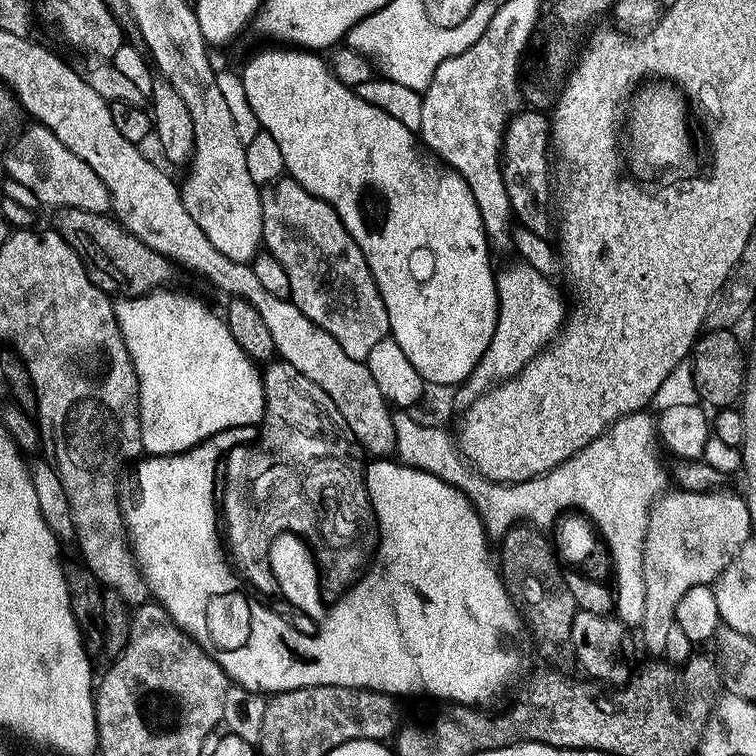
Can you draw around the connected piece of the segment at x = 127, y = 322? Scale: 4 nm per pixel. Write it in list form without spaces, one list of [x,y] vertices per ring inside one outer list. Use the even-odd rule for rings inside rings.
[[[157,290],[148,292],[144,296],[120,298],[115,301],[116,317],[122,338],[126,342],[126,350],[132,359],[132,365],[138,378],[138,390],[140,391],[140,425],[142,426],[142,446],[148,456],[176,456],[180,452],[187,452],[195,444],[210,439],[212,436],[224,434],[227,428],[244,428],[247,424],[259,425],[264,418],[264,381],[257,365],[234,342],[234,334],[230,334],[228,325],[219,315],[216,316],[200,300],[191,300],[188,296],[182,296],[173,290]]]

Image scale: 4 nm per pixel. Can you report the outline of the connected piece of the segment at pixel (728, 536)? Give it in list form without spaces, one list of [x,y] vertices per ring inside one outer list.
[[[672,490],[661,495],[648,515],[648,529],[644,531],[644,581],[646,582],[646,607],[642,614],[642,622],[638,632],[644,635],[642,648],[652,658],[664,656],[670,626],[677,622],[676,611],[686,598],[686,590],[694,590],[694,586],[703,584],[712,586],[721,574],[732,565],[733,560],[749,547],[748,540],[754,536],[751,528],[751,514],[745,497],[738,491],[724,492],[685,492]]]

